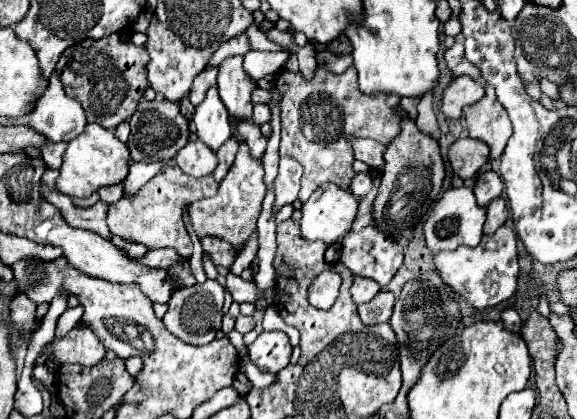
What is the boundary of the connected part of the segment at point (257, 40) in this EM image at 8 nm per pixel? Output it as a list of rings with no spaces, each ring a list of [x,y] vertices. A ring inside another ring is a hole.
[[[250,24],[244,34],[246,34],[248,40],[250,40],[250,50],[276,50],[276,52],[278,52],[278,50],[288,50],[286,46],[280,46],[280,44],[270,42],[270,40],[266,38],[266,34],[264,34],[256,24]]]

